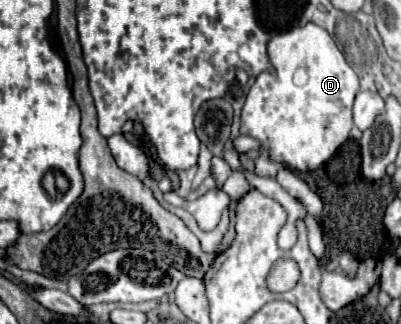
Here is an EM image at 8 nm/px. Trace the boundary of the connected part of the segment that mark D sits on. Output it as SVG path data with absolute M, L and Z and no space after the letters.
M316 24L278 32L268 42L276 74L260 74L242 108L242 134L264 140L270 156L290 170L314 170L348 140L358 76L334 38Z

